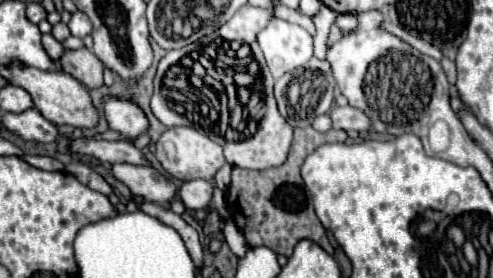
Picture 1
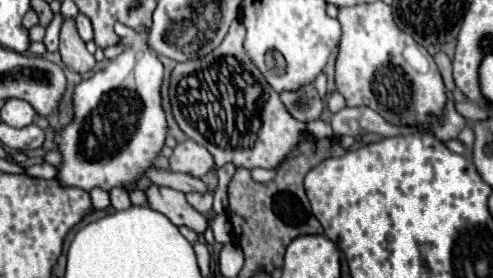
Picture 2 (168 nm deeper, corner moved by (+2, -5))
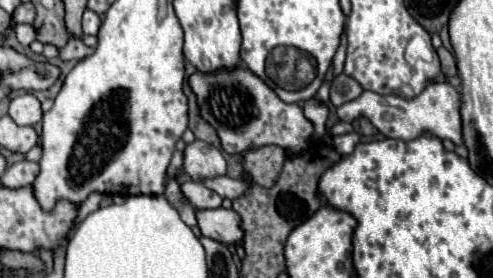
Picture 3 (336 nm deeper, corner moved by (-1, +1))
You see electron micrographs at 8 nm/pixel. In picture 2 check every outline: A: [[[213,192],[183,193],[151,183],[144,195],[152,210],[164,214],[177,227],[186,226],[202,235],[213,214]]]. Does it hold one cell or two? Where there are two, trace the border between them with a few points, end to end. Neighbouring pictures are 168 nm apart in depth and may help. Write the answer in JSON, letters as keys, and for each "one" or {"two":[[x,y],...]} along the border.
{"A":{"two":[[185,193],[184,197],[189,205],[209,216]]}}

